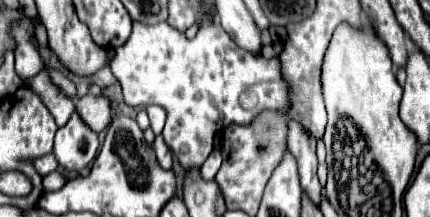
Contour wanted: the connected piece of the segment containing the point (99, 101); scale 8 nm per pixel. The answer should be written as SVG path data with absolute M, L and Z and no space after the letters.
M87 94L83 98L77 100L75 104L75 112L79 114L79 118L91 126L93 132L101 132L109 126L111 122L111 102L105 98L105 96L93 96L93 94Z

